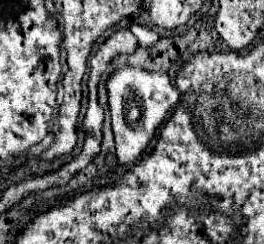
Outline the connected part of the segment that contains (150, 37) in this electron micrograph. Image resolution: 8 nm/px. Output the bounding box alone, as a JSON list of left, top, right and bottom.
[130,23,158,47]

